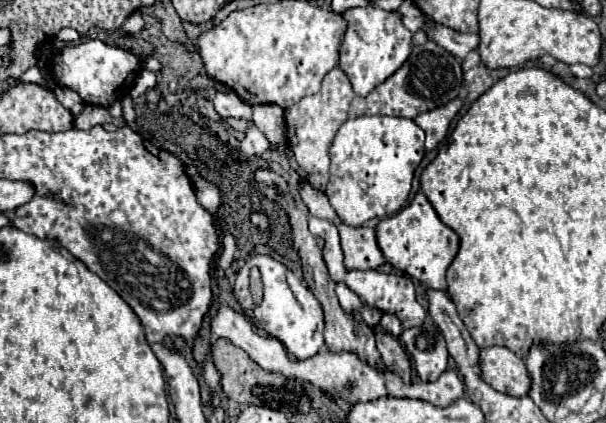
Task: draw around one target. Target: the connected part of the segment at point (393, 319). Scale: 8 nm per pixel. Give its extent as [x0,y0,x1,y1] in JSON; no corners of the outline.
[379,314,403,336]

